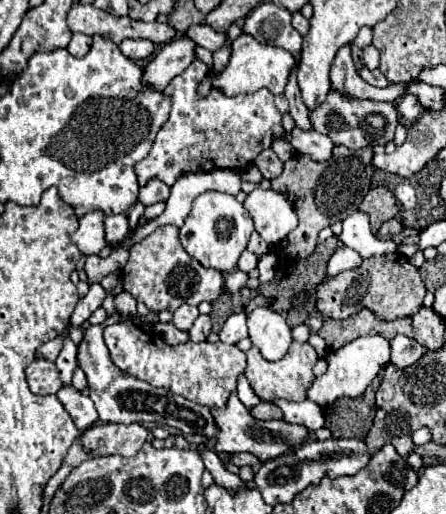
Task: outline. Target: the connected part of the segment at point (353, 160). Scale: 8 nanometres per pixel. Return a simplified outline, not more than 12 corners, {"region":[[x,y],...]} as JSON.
{"region":[[373,149],[301,153],[271,189],[295,197],[299,225],[279,259],[307,259],[321,229],[355,213],[369,193]]}

